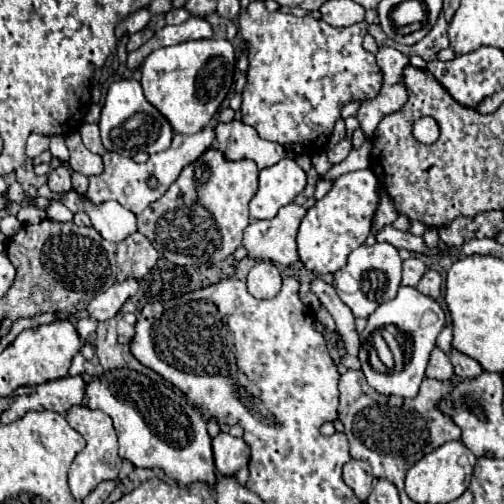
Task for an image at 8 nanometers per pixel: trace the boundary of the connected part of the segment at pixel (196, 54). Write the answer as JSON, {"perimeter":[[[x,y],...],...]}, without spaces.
{"perimeter":[[[228,39],[184,41],[152,51],[142,65],[146,99],[170,121],[176,133],[198,133],[206,127],[234,85],[236,57]]]}

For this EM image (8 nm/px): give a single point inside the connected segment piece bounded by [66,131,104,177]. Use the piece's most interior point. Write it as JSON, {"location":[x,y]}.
{"location":[84,161]}

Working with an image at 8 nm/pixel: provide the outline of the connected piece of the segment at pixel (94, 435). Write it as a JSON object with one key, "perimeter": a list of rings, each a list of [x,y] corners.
{"perimeter":[[[76,405],[68,411],[68,423],[72,429],[76,429],[84,439],[86,447],[76,455],[70,473],[68,473],[68,483],[74,499],[84,499],[88,497],[102,481],[112,481],[120,473],[122,459],[118,455],[118,445],[116,445],[116,431],[112,425],[112,419],[102,413],[102,411],[92,411],[84,405]]]}

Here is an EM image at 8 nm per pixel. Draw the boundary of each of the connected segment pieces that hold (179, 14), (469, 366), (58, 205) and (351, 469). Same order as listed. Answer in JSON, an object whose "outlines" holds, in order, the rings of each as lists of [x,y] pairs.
{"outlines":[[[[182,7],[182,9],[172,9],[172,11],[168,11],[166,13],[166,21],[168,21],[168,25],[180,25],[180,23],[184,23],[184,21],[188,21],[192,15]]],[[[456,349],[450,351],[450,361],[454,365],[454,373],[458,377],[464,377],[464,379],[474,379],[484,371],[478,361],[474,361],[472,357],[468,357],[468,355],[464,355],[464,353],[456,351]]],[[[54,201],[48,207],[48,217],[50,219],[58,219],[58,221],[70,221],[72,219],[72,211],[62,201]]],[[[350,459],[344,469],[342,469],[342,475],[344,475],[344,481],[350,489],[354,489],[354,493],[366,501],[372,487],[374,487],[374,475],[372,475],[372,469],[370,469],[370,463],[368,461],[360,461],[360,459]]]]}

